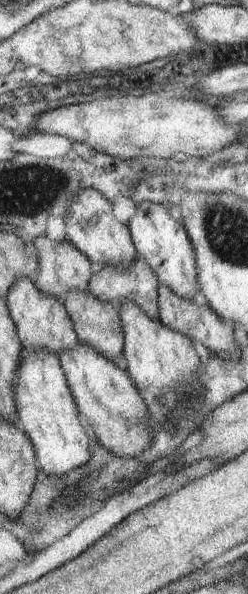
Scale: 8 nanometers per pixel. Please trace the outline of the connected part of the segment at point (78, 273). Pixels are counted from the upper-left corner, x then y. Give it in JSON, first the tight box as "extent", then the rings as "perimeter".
{"extent":[31,235,95,304],"perimeter":[[[47,235],[38,236],[33,243],[39,256],[37,257],[38,270],[31,280],[40,292],[46,292],[46,294],[58,298],[60,304],[63,304],[66,291],[80,290],[80,292],[84,292],[84,290],[88,290],[88,282],[94,274],[95,266],[74,244],[68,240],[62,240],[62,244],[56,244]]]}

